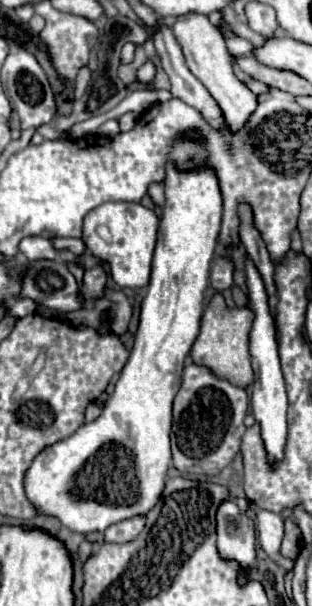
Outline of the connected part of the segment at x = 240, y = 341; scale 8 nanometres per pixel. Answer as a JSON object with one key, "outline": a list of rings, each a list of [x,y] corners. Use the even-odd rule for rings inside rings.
{"outline":[[[215,294],[211,304],[205,308],[201,332],[191,348],[193,362],[201,362],[209,366],[219,378],[227,378],[235,386],[247,388],[255,382],[255,374],[251,368],[251,354],[249,354],[249,332],[255,320],[253,310],[245,308],[227,308],[221,294]]]}

